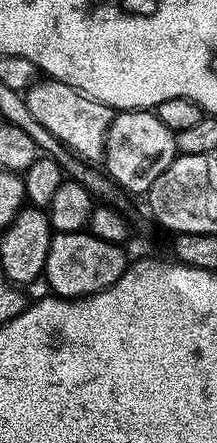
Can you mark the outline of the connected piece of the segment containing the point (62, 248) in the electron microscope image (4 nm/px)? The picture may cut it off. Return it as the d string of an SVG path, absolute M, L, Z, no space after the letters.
M81 231L79 233L56 233L50 243L50 251L46 255L46 267L42 277L53 294L58 297L75 299L78 297L89 297L100 293L103 289L109 289L119 279L130 264L130 257L124 254L125 250L114 243L106 243L106 239L98 239L93 233Z

